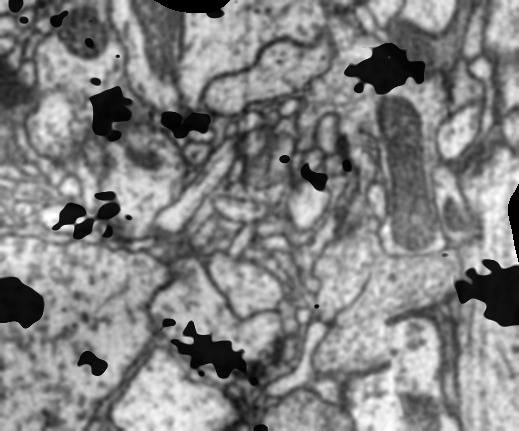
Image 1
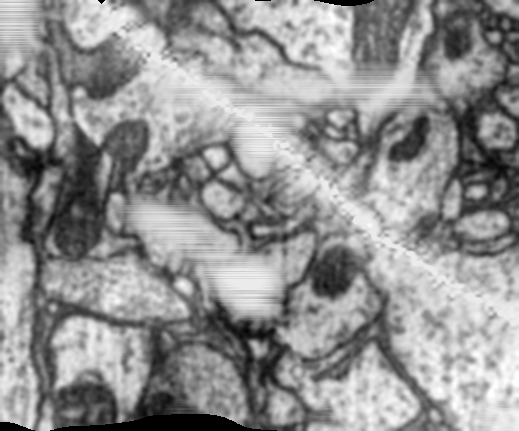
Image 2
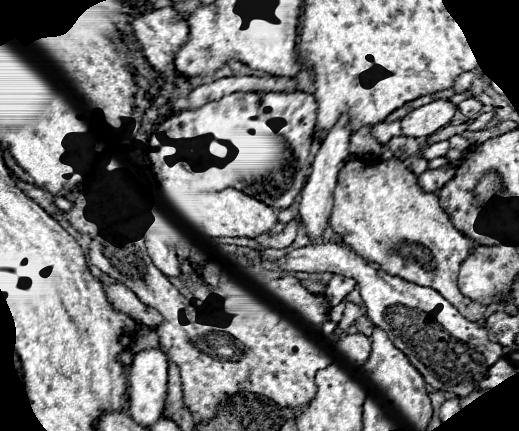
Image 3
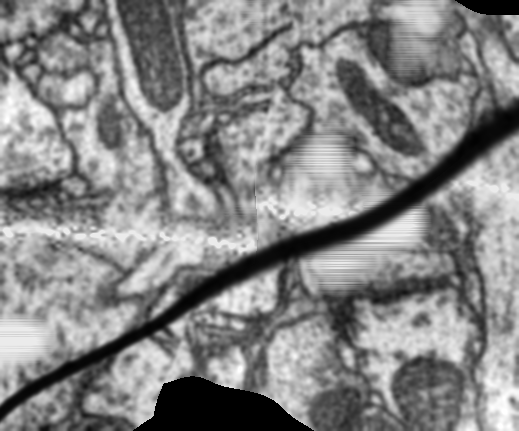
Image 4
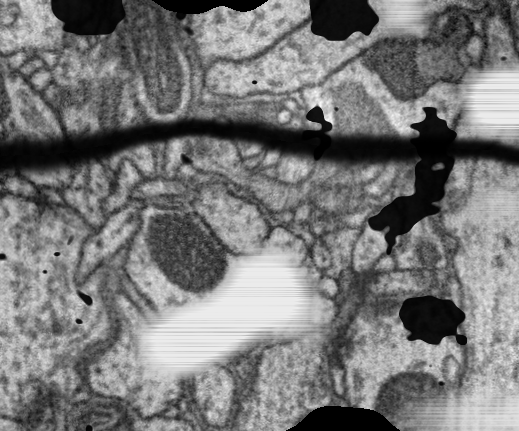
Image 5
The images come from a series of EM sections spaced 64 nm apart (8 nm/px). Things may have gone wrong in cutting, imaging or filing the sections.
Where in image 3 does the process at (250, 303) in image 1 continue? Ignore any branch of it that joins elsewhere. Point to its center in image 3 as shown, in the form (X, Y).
(230, 213)

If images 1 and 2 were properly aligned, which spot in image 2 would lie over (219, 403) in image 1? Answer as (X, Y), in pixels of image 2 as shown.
(284, 363)

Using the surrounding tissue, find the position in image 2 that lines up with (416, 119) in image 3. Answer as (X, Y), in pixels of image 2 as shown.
(476, 233)

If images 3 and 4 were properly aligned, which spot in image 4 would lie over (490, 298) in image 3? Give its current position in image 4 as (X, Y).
(82, 51)

